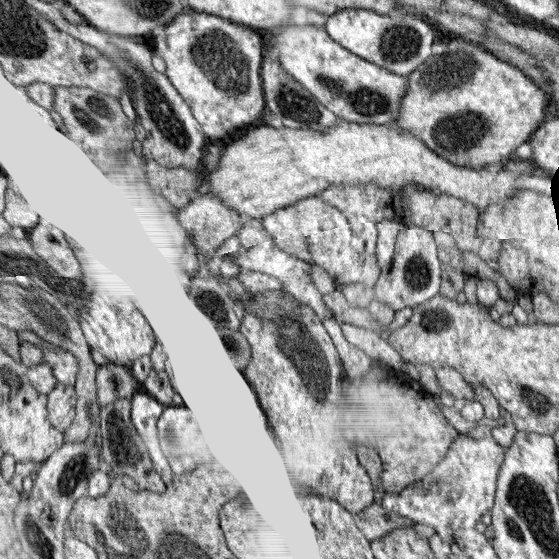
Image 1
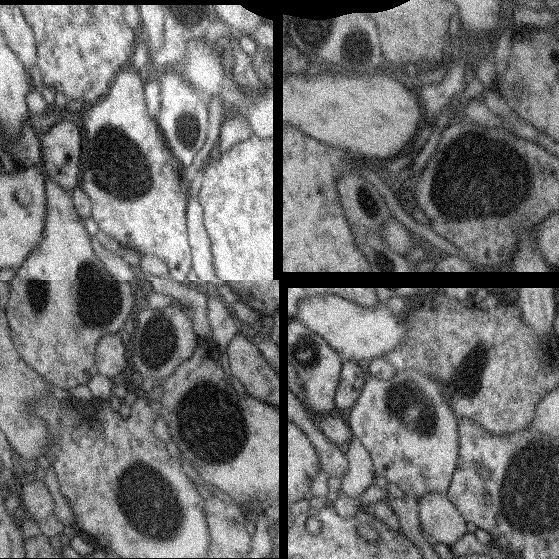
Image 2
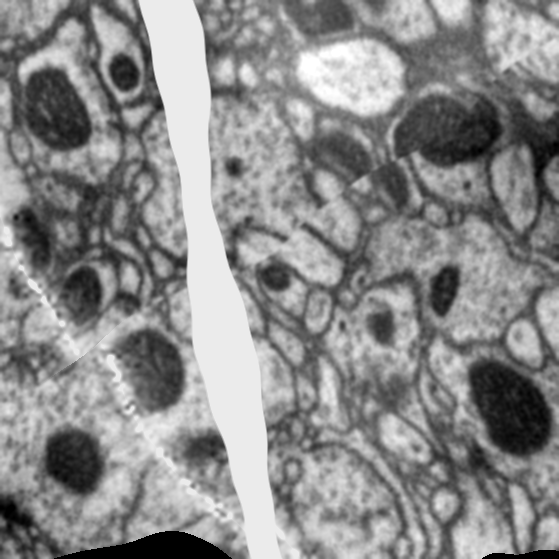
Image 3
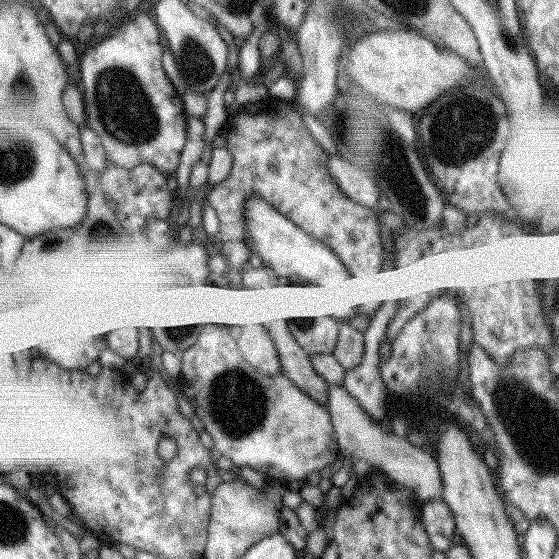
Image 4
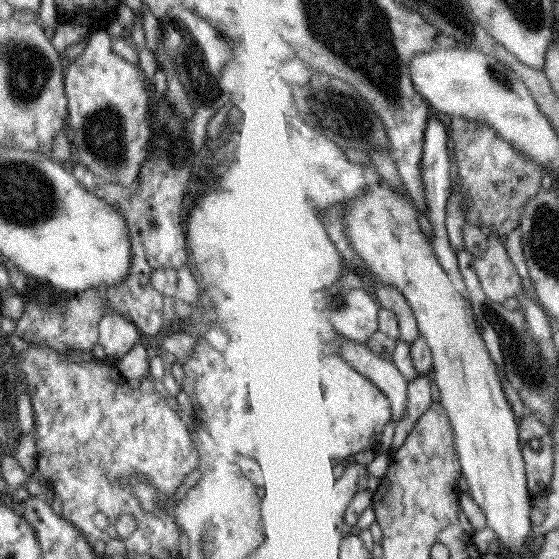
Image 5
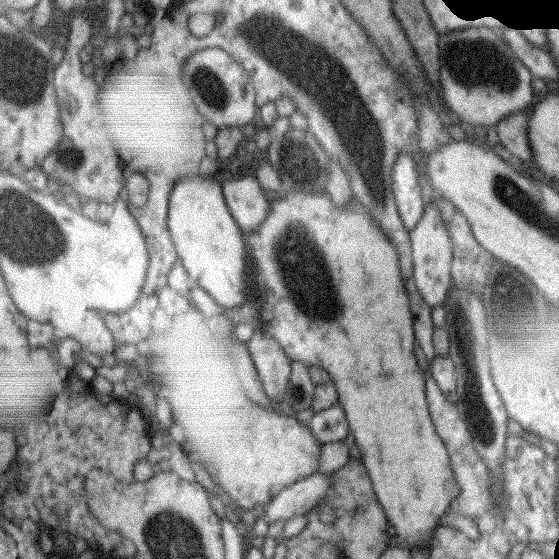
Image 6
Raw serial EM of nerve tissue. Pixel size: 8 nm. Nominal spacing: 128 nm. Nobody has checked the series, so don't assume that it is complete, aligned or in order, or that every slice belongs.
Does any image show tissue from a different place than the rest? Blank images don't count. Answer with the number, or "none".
1

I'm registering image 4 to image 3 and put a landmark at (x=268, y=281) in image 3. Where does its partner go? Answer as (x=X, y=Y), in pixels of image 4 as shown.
(x=295, y=323)

